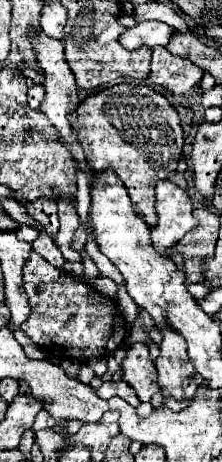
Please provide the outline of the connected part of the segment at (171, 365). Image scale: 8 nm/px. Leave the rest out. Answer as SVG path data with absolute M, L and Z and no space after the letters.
M163 327L161 333L161 355L155 363L159 375L157 381L165 407L179 411L183 409L183 403L195 397L195 391L203 383L203 377L199 377L187 355L185 339L179 333L173 333L169 327Z

